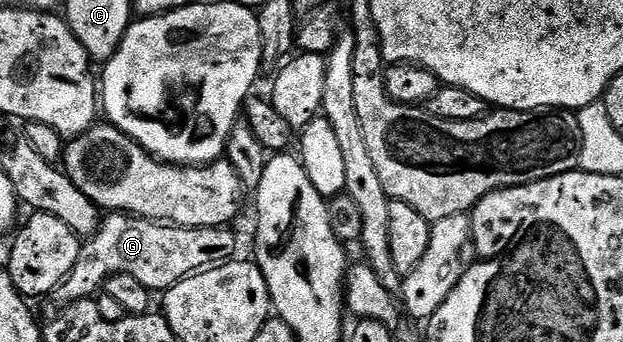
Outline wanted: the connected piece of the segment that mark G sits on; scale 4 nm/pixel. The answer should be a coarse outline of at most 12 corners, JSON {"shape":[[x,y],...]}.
{"shape":[[109,212],[56,289],[71,303],[134,275],[153,291],[233,260],[228,227]]}

